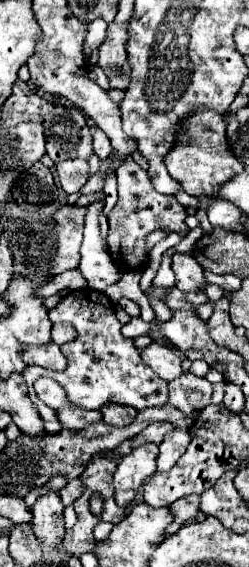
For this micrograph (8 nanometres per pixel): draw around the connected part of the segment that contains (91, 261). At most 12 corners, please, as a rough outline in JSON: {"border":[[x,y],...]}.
{"border":[[103,202],[89,204],[79,272],[89,288],[103,292],[121,278],[113,268],[97,214]]}

